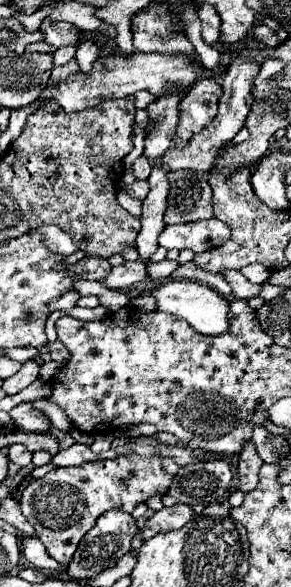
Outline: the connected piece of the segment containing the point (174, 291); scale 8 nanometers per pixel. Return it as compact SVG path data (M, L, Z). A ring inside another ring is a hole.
M165 280L165 282L159 282L151 294L155 296L159 310L187 320L191 324L191 328L195 328L195 332L199 332L199 334L217 336L217 334L225 334L229 330L229 318L227 318L229 300L223 298L219 292L215 292L209 286L189 282L189 280Z

